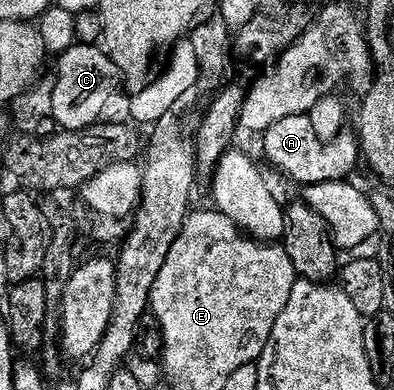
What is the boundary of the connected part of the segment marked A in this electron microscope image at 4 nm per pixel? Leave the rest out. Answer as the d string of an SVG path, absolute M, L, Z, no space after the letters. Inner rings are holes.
M290 115L290 119L282 119L274 123L262 135L264 141L264 157L280 173L285 173L300 187L326 183L327 181L347 182L355 171L356 164L362 161L360 142L352 131L345 131L336 136L336 140L325 143L314 133L314 123L306 115Z

